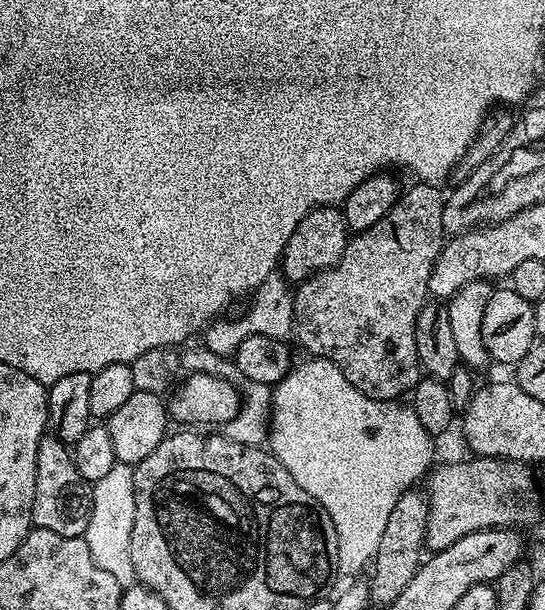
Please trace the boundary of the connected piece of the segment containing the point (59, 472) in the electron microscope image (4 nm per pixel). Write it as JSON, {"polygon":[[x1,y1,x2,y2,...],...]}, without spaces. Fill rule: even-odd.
{"polygon":[[45,435,38,443,36,456,33,526,67,537,83,537,84,532,88,530,92,514,92,487,93,482,78,475,78,467,72,462,72,449,55,435]]}

